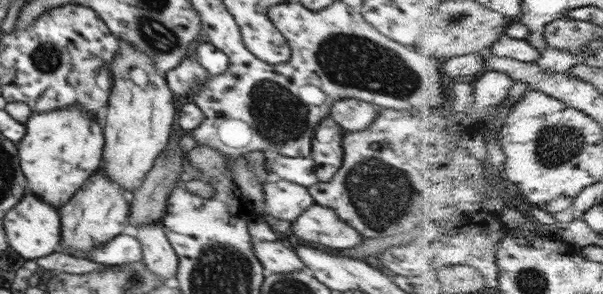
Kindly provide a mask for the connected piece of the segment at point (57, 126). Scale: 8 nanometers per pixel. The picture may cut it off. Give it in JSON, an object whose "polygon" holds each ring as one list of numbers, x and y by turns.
{"polygon":[[72,105,50,112,34,112,25,127,26,133,17,144,20,169,28,178,30,192,59,210,102,166,105,144,102,123,82,106]]}

